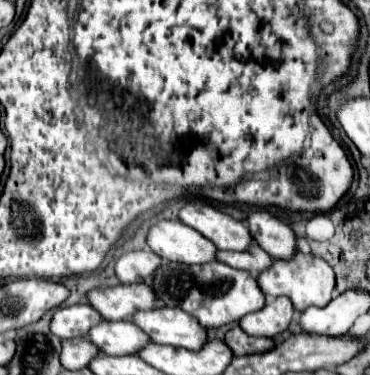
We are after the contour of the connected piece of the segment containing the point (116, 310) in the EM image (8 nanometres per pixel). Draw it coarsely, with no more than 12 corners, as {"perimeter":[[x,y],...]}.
{"perimeter":[[146,283],[88,293],[90,305],[108,321],[154,309]]}

